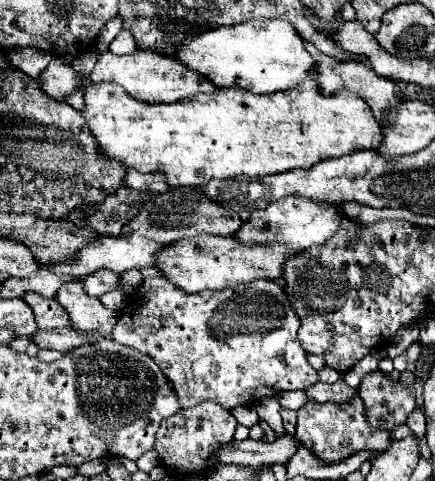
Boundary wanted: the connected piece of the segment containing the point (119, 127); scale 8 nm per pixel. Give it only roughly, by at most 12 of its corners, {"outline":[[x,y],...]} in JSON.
{"outline":[[88,84],[100,148],[170,186],[376,148],[356,94],[146,104]]}

